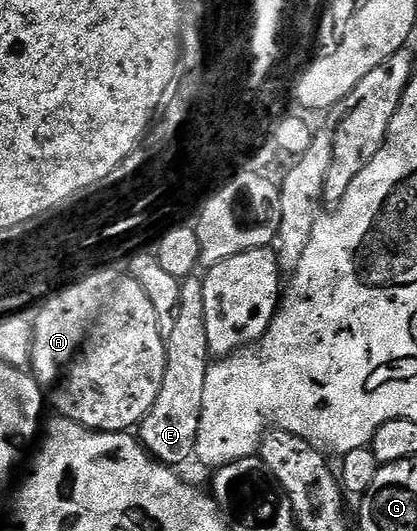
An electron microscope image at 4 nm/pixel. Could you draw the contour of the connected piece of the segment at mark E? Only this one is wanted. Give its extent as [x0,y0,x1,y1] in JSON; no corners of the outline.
[138,274,210,466]

